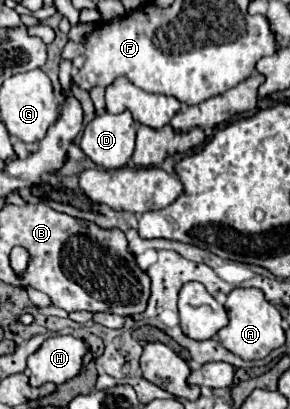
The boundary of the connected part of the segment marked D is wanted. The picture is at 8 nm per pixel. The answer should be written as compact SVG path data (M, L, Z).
M128 110L120 114L98 114L84 128L80 146L88 158L106 170L128 164L134 152L136 122Z

